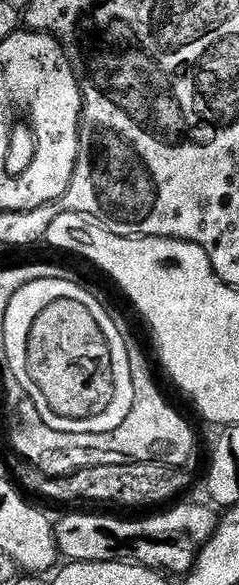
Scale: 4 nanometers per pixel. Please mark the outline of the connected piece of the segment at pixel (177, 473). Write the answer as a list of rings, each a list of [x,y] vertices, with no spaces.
[[[120,462],[117,466],[85,467],[75,472],[64,478],[40,477],[40,492],[55,502],[75,502],[80,498],[83,502],[116,502],[119,506],[155,508],[175,500],[170,498],[177,497],[191,482],[184,467],[165,466],[161,462]]]

